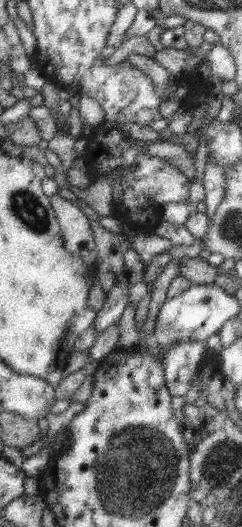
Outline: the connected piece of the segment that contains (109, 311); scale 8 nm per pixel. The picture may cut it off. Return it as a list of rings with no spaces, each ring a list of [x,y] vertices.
[[[126,280],[113,286],[103,306],[96,312],[96,318],[92,325],[98,331],[98,334],[105,331],[107,327],[115,325],[121,319],[121,315],[123,315],[127,306],[129,284],[131,283]]]

